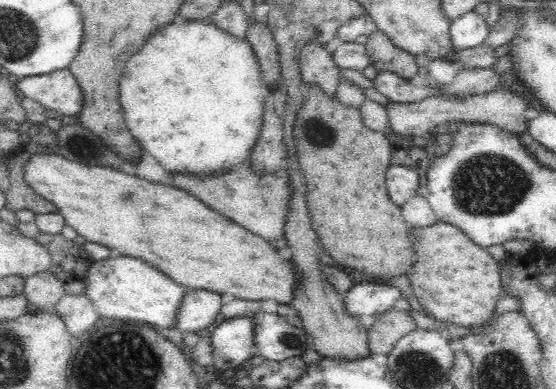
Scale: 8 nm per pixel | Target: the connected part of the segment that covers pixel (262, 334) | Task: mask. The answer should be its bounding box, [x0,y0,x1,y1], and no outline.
[252,312,308,360]

